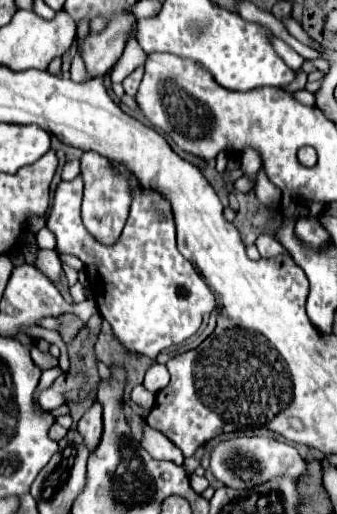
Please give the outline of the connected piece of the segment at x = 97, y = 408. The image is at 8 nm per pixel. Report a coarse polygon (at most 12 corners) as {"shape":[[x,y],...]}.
{"shape":[[98,399],[78,421],[88,449],[102,435],[102,405]]}

